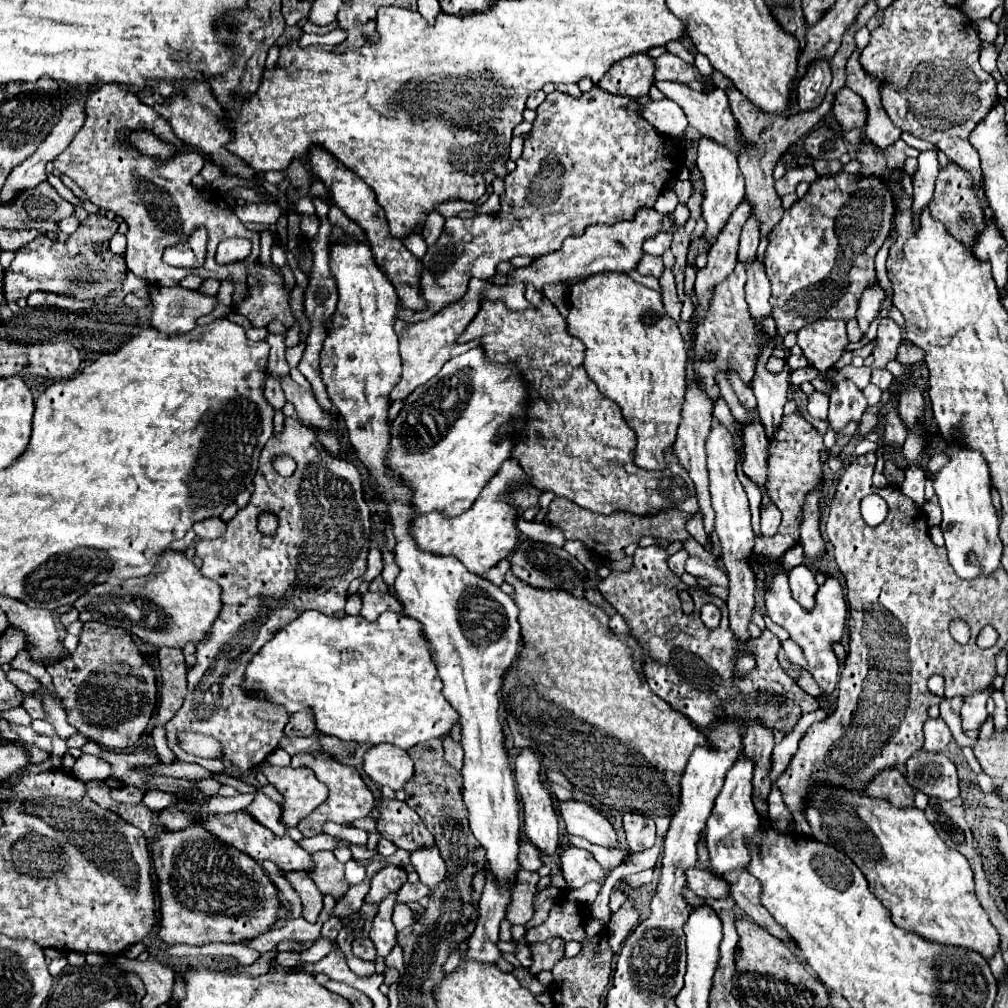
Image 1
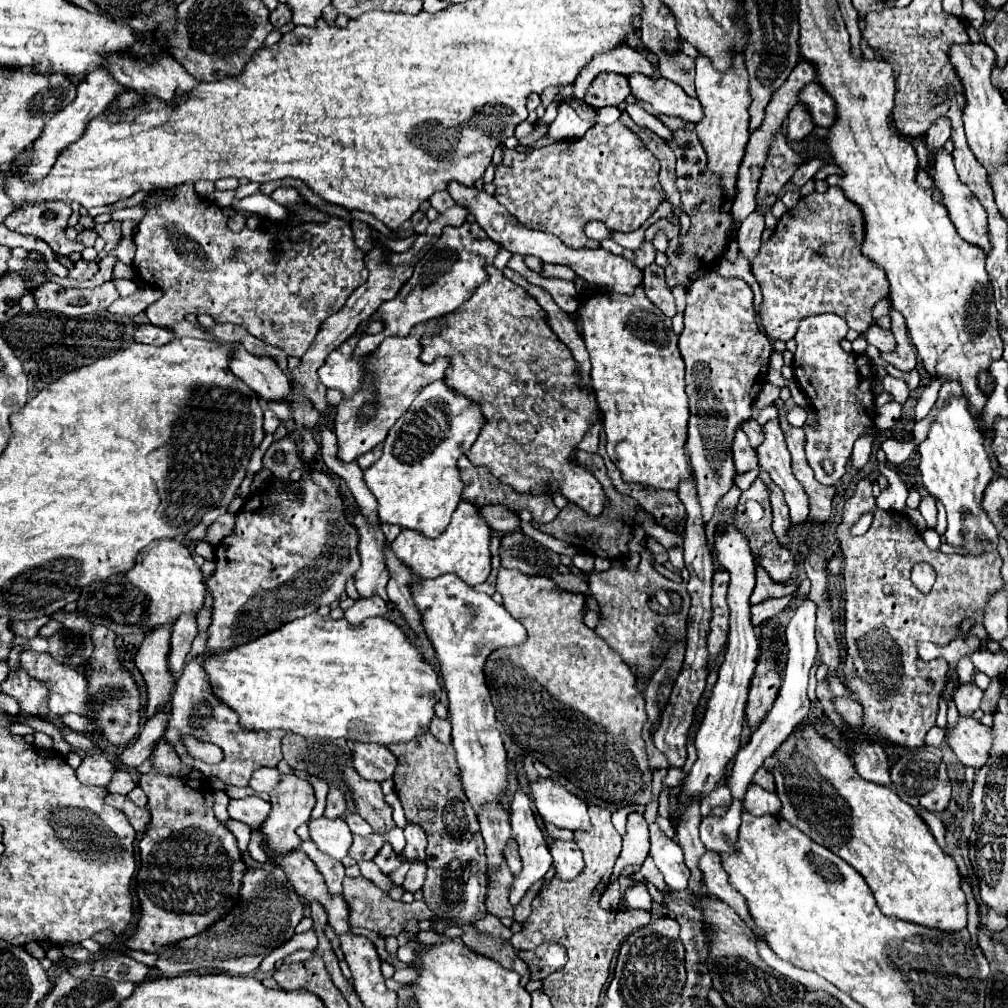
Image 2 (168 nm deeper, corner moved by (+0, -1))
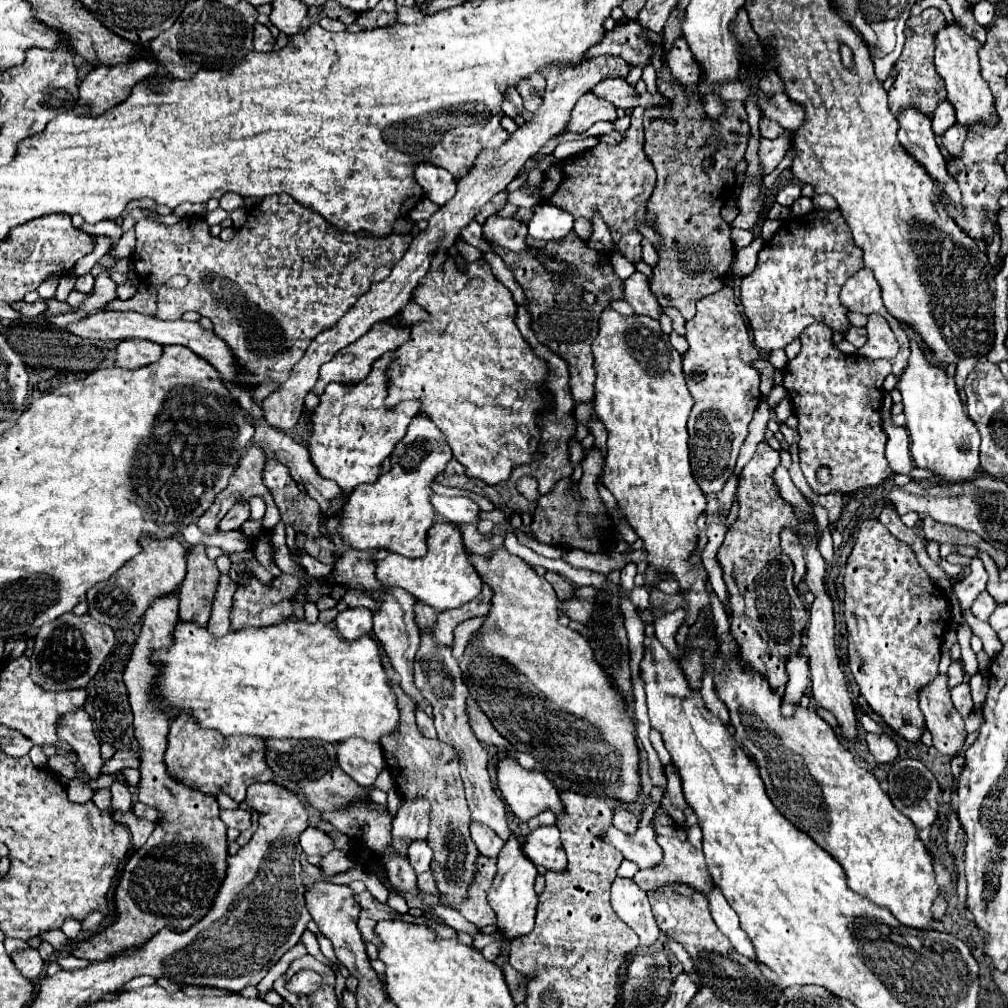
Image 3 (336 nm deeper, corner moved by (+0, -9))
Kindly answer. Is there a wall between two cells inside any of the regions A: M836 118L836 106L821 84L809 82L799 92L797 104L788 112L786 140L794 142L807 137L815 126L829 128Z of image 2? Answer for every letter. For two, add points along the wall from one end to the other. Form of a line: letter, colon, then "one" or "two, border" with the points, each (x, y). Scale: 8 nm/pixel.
A: two, border (797, 103), (806, 108), (815, 125)

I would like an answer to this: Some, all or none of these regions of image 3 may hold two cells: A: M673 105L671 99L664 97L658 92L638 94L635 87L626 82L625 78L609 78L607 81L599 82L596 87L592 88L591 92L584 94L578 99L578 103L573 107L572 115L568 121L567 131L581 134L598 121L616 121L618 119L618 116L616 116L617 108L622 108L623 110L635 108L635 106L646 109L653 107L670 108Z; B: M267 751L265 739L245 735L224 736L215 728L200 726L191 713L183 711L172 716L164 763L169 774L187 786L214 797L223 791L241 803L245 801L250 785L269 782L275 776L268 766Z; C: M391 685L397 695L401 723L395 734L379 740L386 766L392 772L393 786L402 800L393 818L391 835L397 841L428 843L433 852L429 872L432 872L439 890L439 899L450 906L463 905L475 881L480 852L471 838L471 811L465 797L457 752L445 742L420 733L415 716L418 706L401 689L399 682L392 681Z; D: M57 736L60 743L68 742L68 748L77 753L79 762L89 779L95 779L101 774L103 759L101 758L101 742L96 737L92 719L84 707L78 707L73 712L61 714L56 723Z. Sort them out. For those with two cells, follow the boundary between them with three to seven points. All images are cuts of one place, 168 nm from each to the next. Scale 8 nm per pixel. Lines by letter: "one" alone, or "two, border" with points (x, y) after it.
A: two, border (591, 92), (593, 91), (609, 101), (616, 108)
B: one
C: two, border (402, 801), (423, 798), (430, 806), (428, 833), (425, 840)
D: one

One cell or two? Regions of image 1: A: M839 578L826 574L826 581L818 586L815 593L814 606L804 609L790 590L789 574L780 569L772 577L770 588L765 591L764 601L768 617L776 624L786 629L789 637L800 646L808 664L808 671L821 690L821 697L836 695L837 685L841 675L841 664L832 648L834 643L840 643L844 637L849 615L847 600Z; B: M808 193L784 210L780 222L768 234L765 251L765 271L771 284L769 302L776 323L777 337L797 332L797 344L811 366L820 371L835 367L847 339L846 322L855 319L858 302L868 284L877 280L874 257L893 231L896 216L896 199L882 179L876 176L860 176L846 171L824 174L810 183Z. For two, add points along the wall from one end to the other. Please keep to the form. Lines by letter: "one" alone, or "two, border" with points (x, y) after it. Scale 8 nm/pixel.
A: one
B: two, border (845, 322), (842, 319), (820, 318), (796, 331)

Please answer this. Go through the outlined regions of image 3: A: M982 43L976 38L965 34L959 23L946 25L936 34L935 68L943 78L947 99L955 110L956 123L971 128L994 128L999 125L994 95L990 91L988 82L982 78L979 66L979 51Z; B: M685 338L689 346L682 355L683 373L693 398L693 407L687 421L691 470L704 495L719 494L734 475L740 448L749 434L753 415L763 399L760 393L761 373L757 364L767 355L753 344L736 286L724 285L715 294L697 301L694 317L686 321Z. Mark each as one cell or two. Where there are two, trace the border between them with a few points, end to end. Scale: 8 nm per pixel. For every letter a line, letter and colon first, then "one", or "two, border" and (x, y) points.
A: one
B: one

